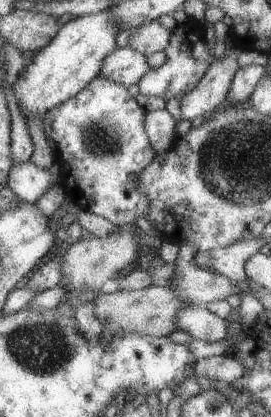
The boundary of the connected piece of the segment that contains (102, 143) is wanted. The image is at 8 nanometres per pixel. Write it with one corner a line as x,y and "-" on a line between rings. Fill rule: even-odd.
98,75
76,96
50,109
43,116
44,132
53,139
55,160
59,162
62,170
60,187
74,202
75,208
104,217
119,226
133,223
136,218
147,215
150,202
147,196
138,192
137,187
139,174
156,156
145,131
146,113
147,111
130,95
127,86

